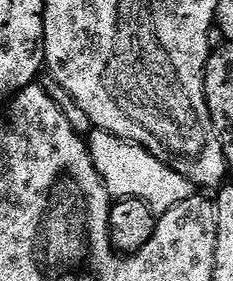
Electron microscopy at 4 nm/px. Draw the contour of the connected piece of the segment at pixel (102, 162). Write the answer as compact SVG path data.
M46 79L43 87L49 97L61 108L61 112L64 113L73 130L84 138L89 136L86 143L87 147L91 149L91 159L99 173L98 178L103 181L104 191L108 195L112 194L112 199L136 198L149 204L149 208L155 211L156 215L161 216L173 208L177 208L177 204L192 198L191 181L185 176L181 176L181 172L177 172L173 168L169 168L169 164L157 160L157 156L149 153L144 146L138 146L135 142L127 142L104 130L94 129L89 116L82 111L81 106L73 100L69 92L55 80Z

